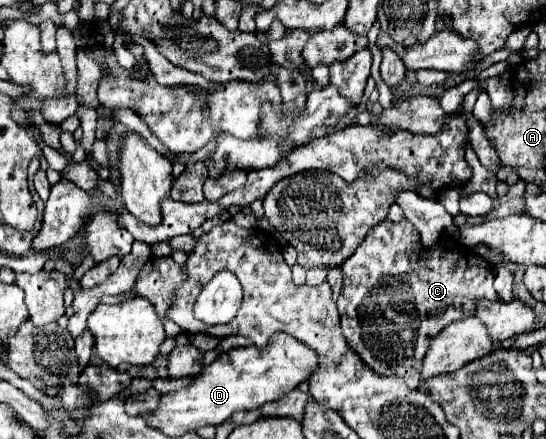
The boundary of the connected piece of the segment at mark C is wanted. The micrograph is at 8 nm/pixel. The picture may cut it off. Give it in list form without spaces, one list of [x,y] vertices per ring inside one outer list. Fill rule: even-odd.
[[[389,219],[377,223],[357,247],[355,255],[343,263],[341,271],[343,289],[337,299],[337,309],[341,315],[343,337],[371,371],[377,371],[377,375],[383,377],[399,377],[411,389],[421,385],[423,355],[427,353],[429,341],[449,323],[475,315],[473,307],[477,299],[499,299],[493,289],[495,267],[489,261],[463,247],[445,247],[443,243],[425,249],[421,243],[415,243],[415,227],[411,227],[407,219],[399,223],[391,223]]]

